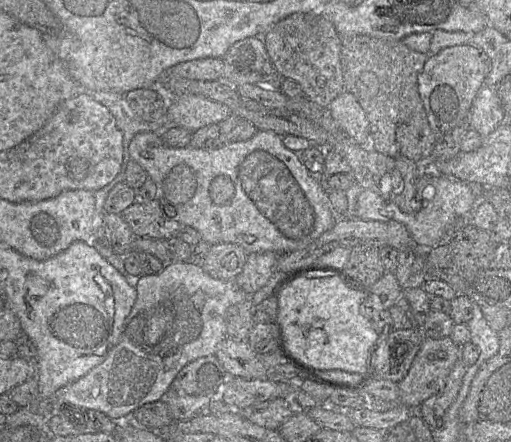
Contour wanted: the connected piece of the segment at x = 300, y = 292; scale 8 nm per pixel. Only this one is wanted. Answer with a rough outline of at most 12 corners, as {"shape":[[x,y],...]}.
{"shape":[[336,276],[279,285],[275,325],[292,357],[365,370],[381,334]]}

